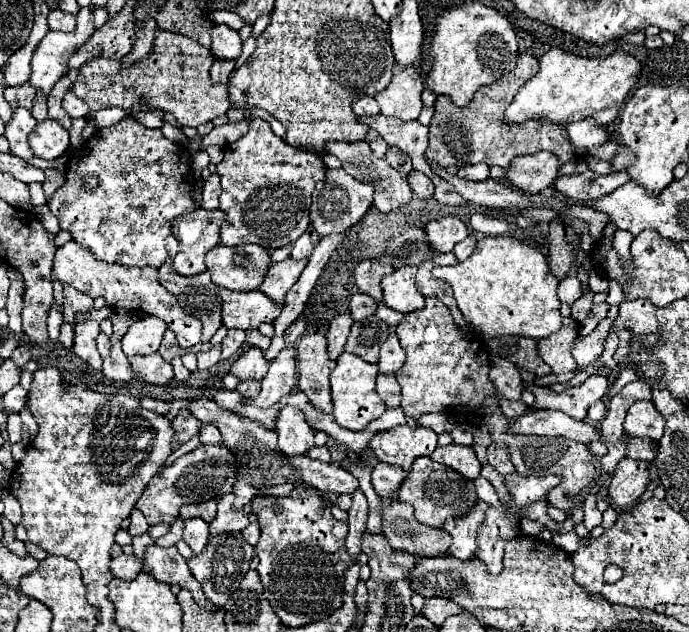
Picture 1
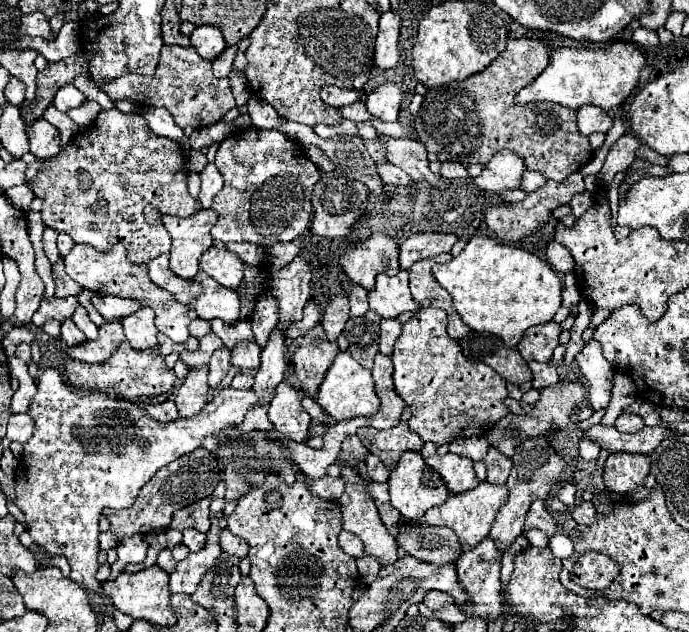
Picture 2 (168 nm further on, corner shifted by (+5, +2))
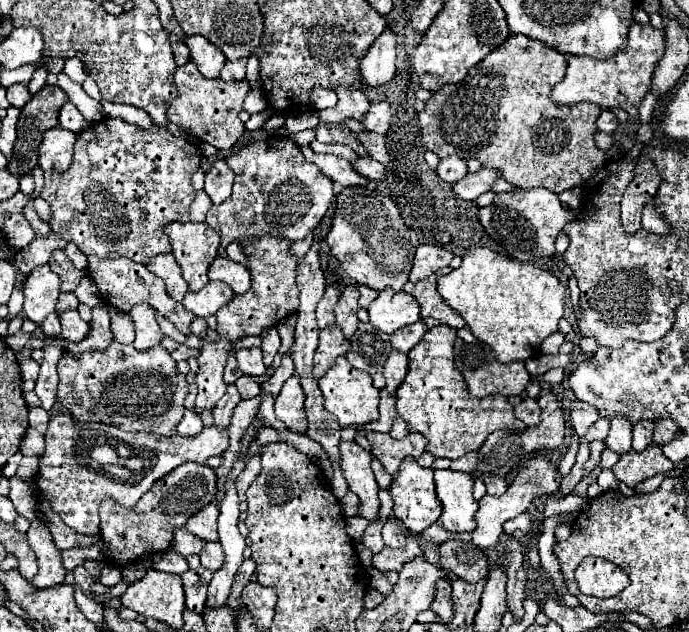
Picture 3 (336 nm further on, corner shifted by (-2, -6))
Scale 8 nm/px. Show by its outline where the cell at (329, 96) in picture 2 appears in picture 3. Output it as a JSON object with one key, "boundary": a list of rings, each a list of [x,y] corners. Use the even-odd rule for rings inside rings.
{"boundary":[[[313,88],[311,90],[311,104],[317,108],[317,110],[323,110],[323,108],[333,108],[337,104],[337,94],[333,90],[327,90],[327,88]]]}

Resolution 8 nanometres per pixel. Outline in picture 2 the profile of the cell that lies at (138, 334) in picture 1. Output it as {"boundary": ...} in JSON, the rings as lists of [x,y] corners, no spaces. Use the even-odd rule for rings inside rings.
{"boundary":[[[142,308],[128,318],[122,320],[122,328],[126,334],[126,340],[136,350],[146,350],[156,346],[156,324],[154,324],[154,312],[152,308]]]}

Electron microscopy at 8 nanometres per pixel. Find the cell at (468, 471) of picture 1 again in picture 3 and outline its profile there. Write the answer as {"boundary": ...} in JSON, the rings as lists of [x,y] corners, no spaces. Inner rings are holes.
{"boundary":[[[435,470],[437,496],[443,504],[441,524],[447,530],[469,532],[475,530],[477,500],[473,498],[473,476],[457,470]]]}

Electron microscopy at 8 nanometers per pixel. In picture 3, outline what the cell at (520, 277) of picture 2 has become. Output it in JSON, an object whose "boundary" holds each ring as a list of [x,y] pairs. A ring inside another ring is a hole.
{"boundary":[[[487,246],[467,252],[463,256],[461,266],[457,270],[453,270],[451,274],[437,276],[437,290],[439,290],[441,298],[447,304],[451,304],[451,308],[457,310],[465,318],[471,332],[481,342],[489,344],[495,350],[499,362],[527,360],[527,358],[539,354],[541,342],[547,336],[551,336],[553,332],[557,332],[559,320],[563,318],[563,312],[565,312],[565,306],[563,306],[565,286],[561,284],[561,280],[557,276],[553,276],[547,270],[537,268],[535,264],[525,264],[525,262],[517,262],[507,256],[501,256]]]}

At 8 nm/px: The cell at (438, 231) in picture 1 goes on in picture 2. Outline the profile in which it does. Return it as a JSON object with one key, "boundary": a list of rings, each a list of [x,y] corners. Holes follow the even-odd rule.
{"boundary":[[[412,234],[400,246],[400,268],[410,270],[410,266],[418,260],[450,252],[456,236],[452,234]]]}

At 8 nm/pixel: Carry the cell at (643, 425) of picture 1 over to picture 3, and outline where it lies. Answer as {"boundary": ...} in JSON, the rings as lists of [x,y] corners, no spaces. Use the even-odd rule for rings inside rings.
{"boundary":[[[641,420],[633,426],[633,450],[645,450],[653,442],[653,422]]]}

